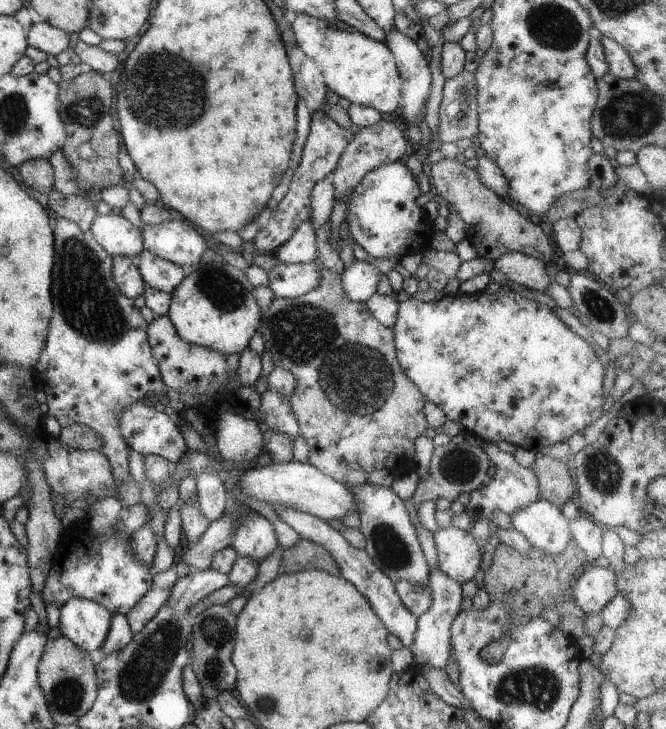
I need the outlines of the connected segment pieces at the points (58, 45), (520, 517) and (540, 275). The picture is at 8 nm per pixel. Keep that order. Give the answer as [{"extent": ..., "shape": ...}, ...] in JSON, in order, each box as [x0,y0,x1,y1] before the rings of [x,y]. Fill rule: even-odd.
[{"extent":[27,22,71,57],"shape":[[[47,22],[31,26],[27,32],[27,43],[28,46],[38,48],[38,50],[55,57],[71,46],[69,34]]]},{"extent":[511,498,572,554],"shape":[[[540,498],[511,516],[513,528],[521,532],[534,549],[550,554],[563,553],[572,540],[568,521],[557,505]]]},{"extent":[495,252,551,293],"shape":[[[507,252],[495,260],[495,268],[503,272],[509,281],[542,293],[551,284],[547,265],[538,258],[519,252]]]}]

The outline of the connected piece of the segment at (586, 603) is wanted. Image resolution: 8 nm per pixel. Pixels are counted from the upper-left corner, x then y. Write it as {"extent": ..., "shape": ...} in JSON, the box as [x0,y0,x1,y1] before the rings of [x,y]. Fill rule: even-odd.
{"extent":[573,566,618,614],"shape":[[[590,566],[573,586],[573,602],[585,613],[598,614],[618,593],[617,574],[610,566]]]}

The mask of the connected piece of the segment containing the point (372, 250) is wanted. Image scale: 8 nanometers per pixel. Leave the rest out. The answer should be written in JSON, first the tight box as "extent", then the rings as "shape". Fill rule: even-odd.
{"extent":[345,160,435,258],"shape":[[[404,160],[380,165],[367,172],[351,192],[345,220],[352,240],[374,258],[400,258],[408,253],[423,254],[435,234],[433,219],[426,216],[416,198],[420,187]]]}

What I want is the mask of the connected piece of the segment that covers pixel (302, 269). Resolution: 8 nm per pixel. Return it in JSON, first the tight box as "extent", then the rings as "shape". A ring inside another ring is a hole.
{"extent":[268,259,321,297],"shape":[[[318,259],[297,265],[277,263],[268,275],[276,297],[301,297],[320,284],[321,266]]]}

